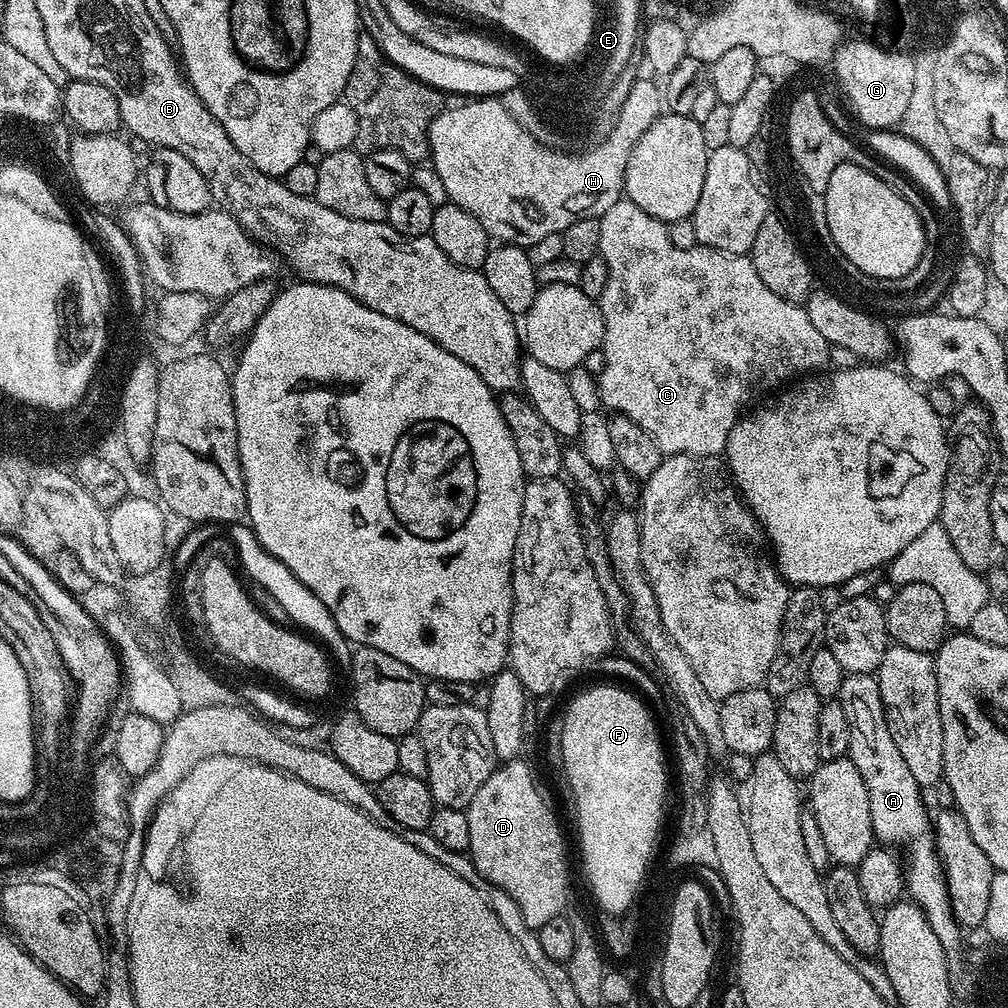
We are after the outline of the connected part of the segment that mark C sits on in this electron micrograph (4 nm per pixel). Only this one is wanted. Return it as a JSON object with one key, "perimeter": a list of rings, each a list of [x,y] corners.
{"perimeter":[[[627,198],[614,202],[614,206],[610,206],[610,210],[606,210],[606,214],[602,214],[598,219],[600,221],[600,250],[598,254],[606,262],[608,271],[606,290],[602,290],[598,301],[604,315],[602,347],[606,354],[606,370],[602,370],[602,374],[598,378],[600,400],[606,407],[613,408],[611,410],[613,413],[638,422],[638,426],[642,426],[642,430],[646,430],[646,434],[650,434],[650,438],[654,438],[654,442],[658,442],[658,446],[665,456],[677,456],[678,454],[720,456],[728,444],[730,430],[734,430],[737,420],[753,403],[753,401],[751,402],[752,396],[760,396],[763,392],[768,391],[771,393],[773,390],[779,389],[785,382],[792,382],[805,374],[815,373],[829,363],[830,346],[826,342],[826,338],[822,338],[822,334],[818,334],[818,329],[810,323],[807,307],[801,306],[795,300],[778,298],[778,294],[774,294],[774,290],[770,290],[770,286],[766,286],[766,282],[762,282],[762,278],[758,278],[758,270],[754,270],[751,255],[739,256],[703,246],[682,250],[680,247],[674,246],[674,242],[670,242],[668,224],[665,221],[655,220],[650,214],[646,214],[646,210],[642,210],[633,200]]]}

